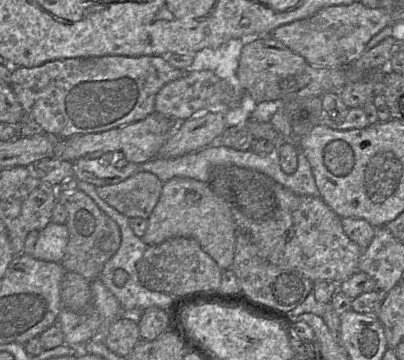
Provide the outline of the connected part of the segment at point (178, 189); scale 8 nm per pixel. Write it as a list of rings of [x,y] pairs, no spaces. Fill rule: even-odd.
[[[174,177],[163,183],[160,198],[147,219],[142,239],[147,246],[154,246],[171,238],[192,238],[225,271],[234,261],[236,236],[237,225],[229,206],[215,194],[208,182]]]

